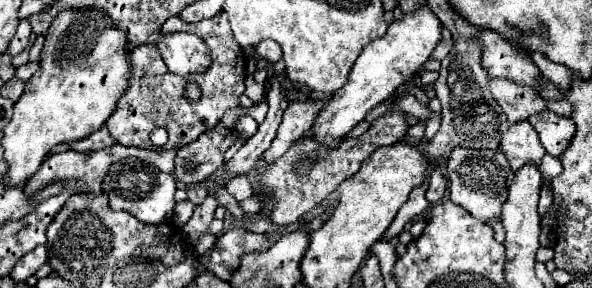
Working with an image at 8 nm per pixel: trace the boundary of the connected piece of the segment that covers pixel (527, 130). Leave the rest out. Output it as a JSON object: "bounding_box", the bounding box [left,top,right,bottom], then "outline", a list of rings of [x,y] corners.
{"bounding_box":[500,120,544,172],"outline":[[[520,120],[516,124],[512,124],[500,140],[500,148],[504,150],[510,168],[516,172],[518,168],[522,168],[528,162],[540,164],[542,156],[544,156],[544,148],[540,148],[538,142],[538,134],[536,130],[530,126],[528,120]]]}

